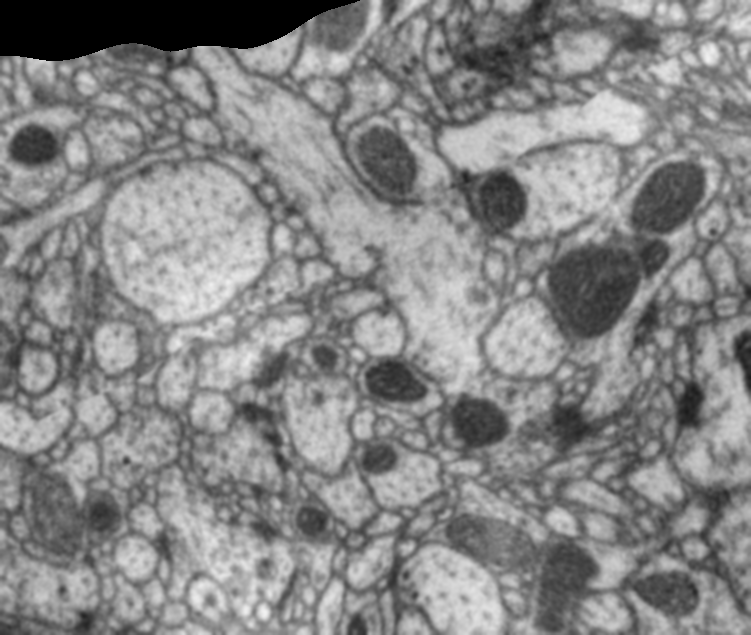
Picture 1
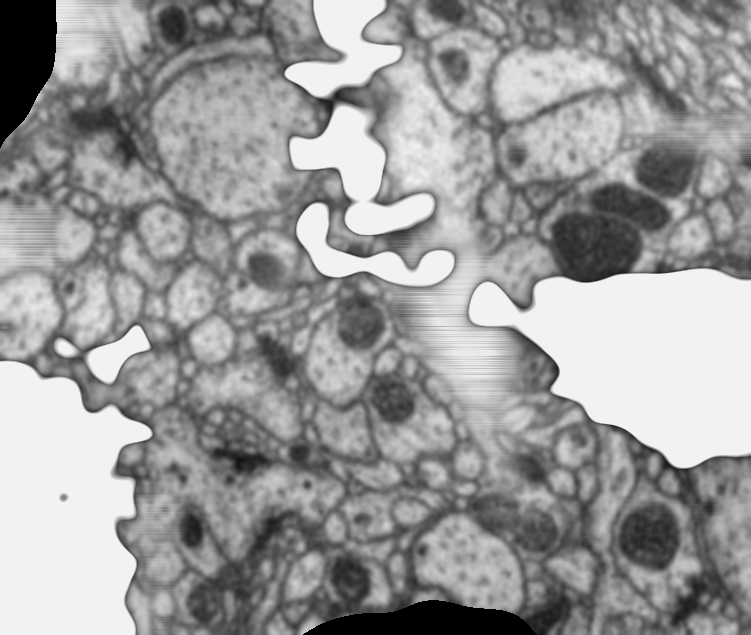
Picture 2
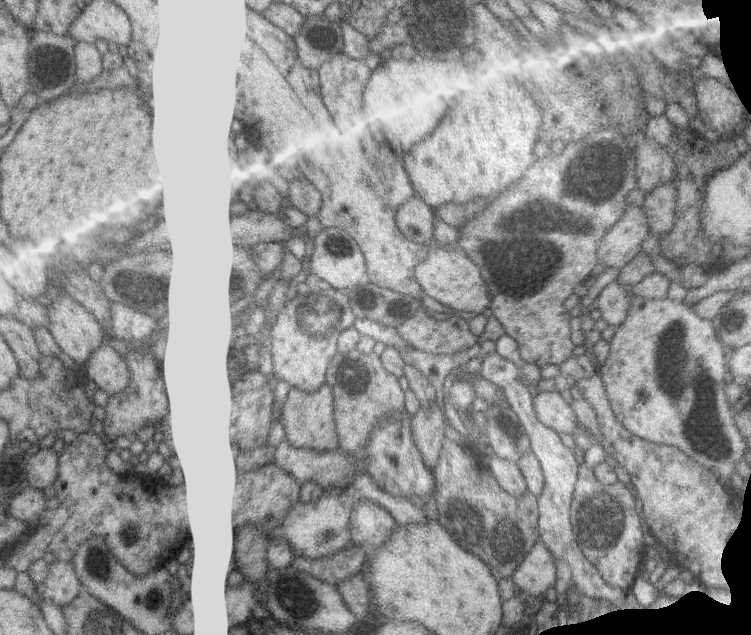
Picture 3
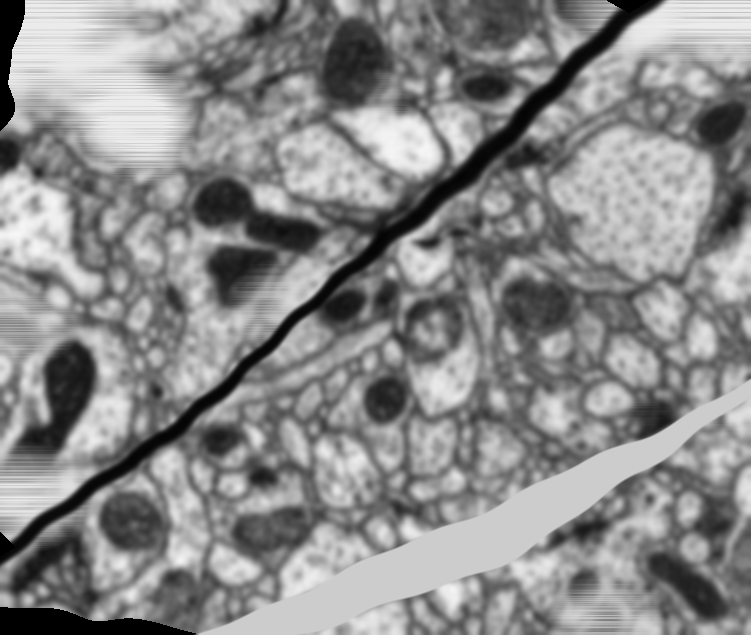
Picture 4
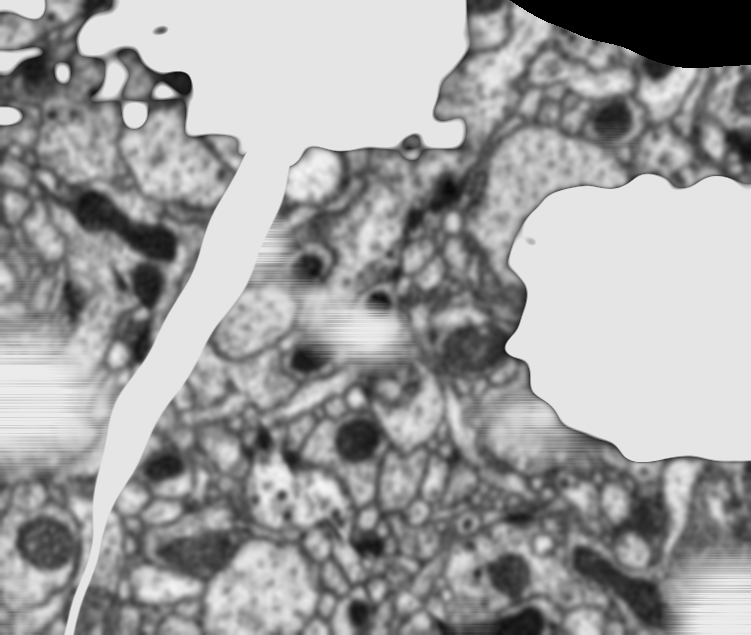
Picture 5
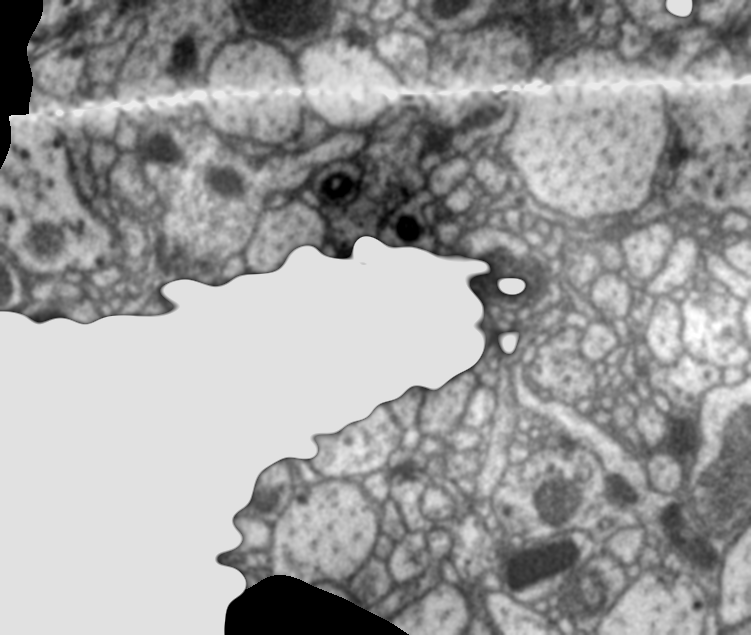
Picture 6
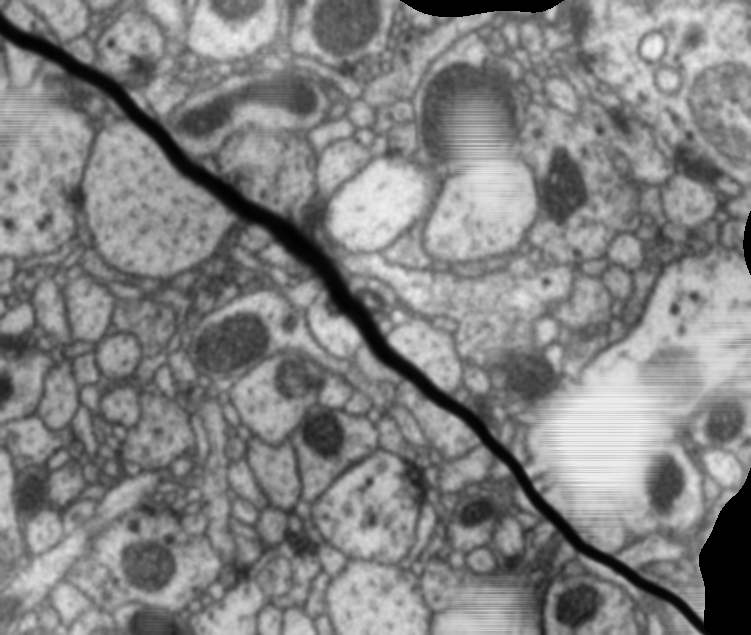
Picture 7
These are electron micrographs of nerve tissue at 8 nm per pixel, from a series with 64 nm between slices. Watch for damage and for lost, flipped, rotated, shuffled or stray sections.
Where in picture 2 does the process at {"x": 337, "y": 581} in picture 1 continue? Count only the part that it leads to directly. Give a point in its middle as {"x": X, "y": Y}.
{"x": 305, "y": 576}

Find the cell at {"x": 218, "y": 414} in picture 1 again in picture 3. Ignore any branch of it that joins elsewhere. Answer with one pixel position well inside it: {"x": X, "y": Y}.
{"x": 107, "y": 370}

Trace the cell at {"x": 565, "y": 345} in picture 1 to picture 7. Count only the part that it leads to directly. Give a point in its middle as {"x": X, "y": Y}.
{"x": 421, "y": 358}

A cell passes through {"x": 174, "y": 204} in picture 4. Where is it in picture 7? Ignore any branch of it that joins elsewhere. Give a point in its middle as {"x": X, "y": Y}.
{"x": 625, "y": 251}

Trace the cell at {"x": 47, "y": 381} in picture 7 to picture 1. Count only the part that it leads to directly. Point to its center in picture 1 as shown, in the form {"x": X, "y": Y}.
{"x": 123, "y": 393}

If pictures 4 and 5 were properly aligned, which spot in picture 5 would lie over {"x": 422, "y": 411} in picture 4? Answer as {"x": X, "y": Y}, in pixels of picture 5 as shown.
{"x": 393, "y": 453}

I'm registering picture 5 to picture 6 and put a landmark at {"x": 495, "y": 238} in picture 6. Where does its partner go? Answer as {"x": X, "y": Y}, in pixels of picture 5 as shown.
{"x": 459, "y": 312}

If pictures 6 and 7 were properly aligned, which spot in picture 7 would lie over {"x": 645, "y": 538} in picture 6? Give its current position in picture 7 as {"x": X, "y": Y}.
{"x": 58, "y": 602}

